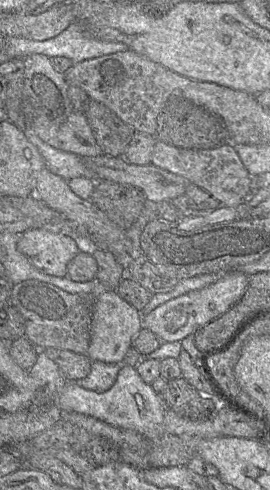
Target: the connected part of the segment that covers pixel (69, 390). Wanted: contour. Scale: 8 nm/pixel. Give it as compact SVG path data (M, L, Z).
M129 365L119 370L114 385L105 392L95 392L76 382L68 382L60 395L60 407L64 412L80 413L118 428L133 430L149 442L153 437L158 437L167 409L165 402L158 399L151 385L145 383L136 368Z

